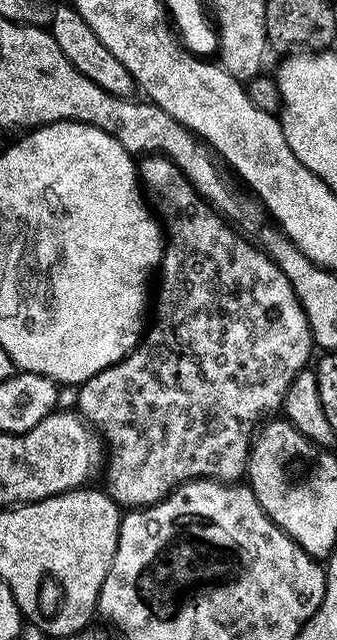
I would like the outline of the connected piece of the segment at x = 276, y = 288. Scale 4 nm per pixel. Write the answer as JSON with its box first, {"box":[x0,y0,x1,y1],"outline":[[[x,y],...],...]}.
{"box":[77,154,313,509],"outline":[[[154,154],[144,155],[138,161],[137,171],[140,181],[145,185],[146,199],[150,207],[161,217],[161,224],[165,229],[163,263],[157,269],[159,293],[156,296],[154,293],[153,296],[155,317],[152,320],[150,317],[139,343],[124,360],[101,370],[101,374],[93,374],[93,378],[89,378],[77,388],[78,415],[99,433],[109,449],[109,455],[105,460],[105,477],[107,476],[105,491],[116,504],[126,506],[128,509],[145,508],[149,504],[155,504],[158,500],[165,499],[174,488],[178,488],[186,480],[202,478],[224,482],[238,481],[246,473],[247,460],[251,456],[251,441],[257,429],[282,409],[283,399],[293,378],[297,378],[297,374],[310,365],[307,363],[311,360],[311,348],[313,349],[311,327],[305,310],[289,278],[285,278],[283,271],[269,259],[267,253],[220,216],[169,158]]]}

